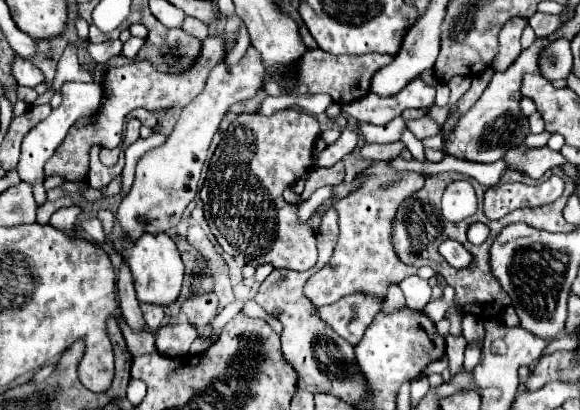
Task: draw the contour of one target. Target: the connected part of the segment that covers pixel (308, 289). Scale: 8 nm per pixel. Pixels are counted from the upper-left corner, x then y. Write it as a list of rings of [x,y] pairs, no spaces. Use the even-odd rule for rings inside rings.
[[[371,162],[369,168],[355,176],[355,182],[359,186],[335,204],[341,230],[335,254],[331,262],[311,276],[305,286],[305,294],[315,306],[333,304],[345,294],[357,290],[385,296],[389,282],[401,282],[405,276],[417,274],[417,268],[403,264],[393,248],[393,224],[399,206],[423,188],[425,176],[409,170],[397,172],[391,162]]]

